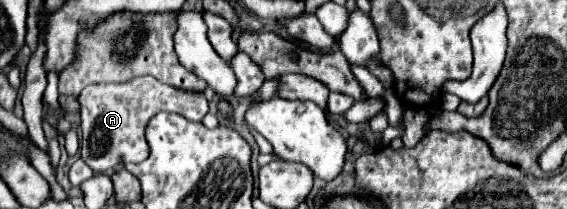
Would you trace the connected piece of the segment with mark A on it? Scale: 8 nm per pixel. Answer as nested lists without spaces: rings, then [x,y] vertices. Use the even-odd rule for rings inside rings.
[[[140,76],[124,84],[92,84],[78,96],[82,114],[82,160],[98,172],[112,170],[128,162],[144,162],[148,158],[148,142],[144,130],[152,116],[158,112],[176,112],[190,122],[202,122],[208,114],[208,104],[204,104],[204,94],[182,92],[158,82],[152,76]]]

